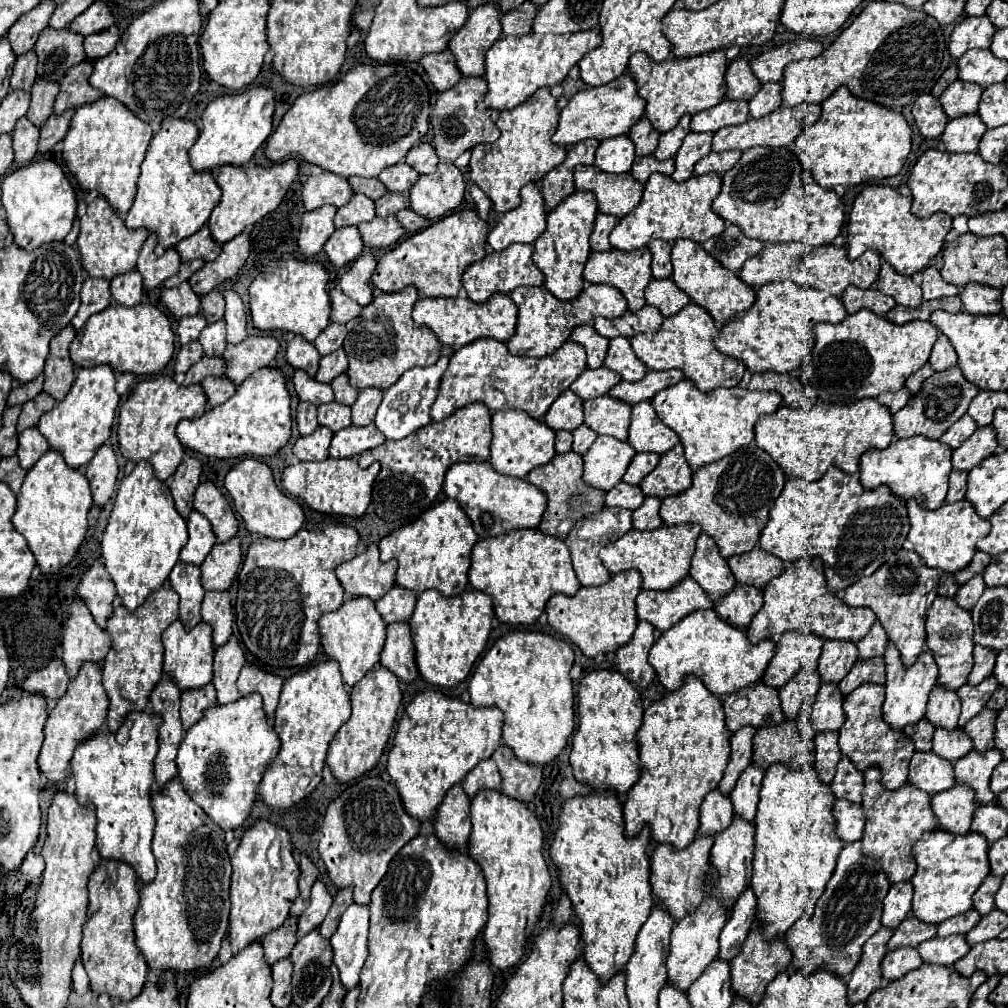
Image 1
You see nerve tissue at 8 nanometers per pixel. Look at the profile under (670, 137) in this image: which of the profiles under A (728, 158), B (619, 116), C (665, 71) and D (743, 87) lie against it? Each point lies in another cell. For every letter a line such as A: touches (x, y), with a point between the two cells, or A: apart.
A: apart
B: apart
C: touches (676, 123)
D: apart

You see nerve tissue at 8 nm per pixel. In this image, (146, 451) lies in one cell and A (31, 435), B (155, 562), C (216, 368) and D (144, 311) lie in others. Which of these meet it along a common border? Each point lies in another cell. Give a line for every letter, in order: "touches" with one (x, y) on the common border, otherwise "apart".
A: apart
B: touches (153, 470)
C: touches (189, 385)
D: touches (150, 375)

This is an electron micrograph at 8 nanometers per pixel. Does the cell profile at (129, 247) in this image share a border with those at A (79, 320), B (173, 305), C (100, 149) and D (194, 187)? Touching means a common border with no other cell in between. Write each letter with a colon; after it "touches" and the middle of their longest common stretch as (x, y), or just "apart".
A: touches (97, 278)
B: apart
C: touches (111, 206)
D: touches (135, 229)

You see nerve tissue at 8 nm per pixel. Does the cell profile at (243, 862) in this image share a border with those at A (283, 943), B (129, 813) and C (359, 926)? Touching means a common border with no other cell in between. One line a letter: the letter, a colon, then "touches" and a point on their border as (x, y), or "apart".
A: touches (275, 930)
B: apart
C: apart

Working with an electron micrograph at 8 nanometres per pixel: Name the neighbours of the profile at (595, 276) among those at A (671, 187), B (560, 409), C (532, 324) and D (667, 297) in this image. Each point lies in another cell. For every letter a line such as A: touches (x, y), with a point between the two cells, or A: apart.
A: touches (628, 251)
B: apart
C: touches (613, 287)
D: touches (644, 292)

